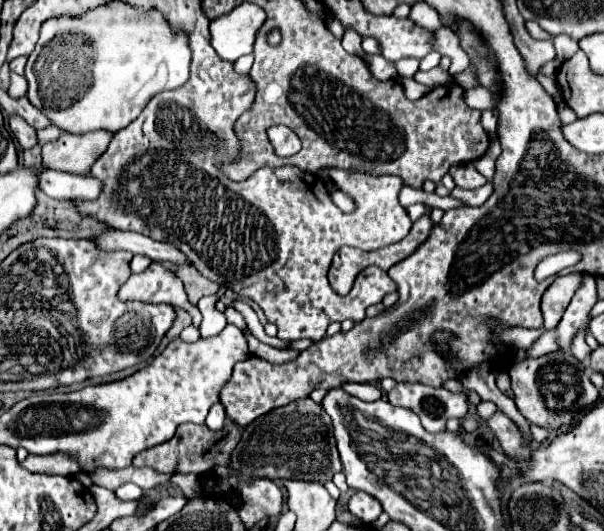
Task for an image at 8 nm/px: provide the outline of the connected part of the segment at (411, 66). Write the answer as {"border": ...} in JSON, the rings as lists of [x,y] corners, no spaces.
{"border":[[[405,58],[405,60],[399,60],[397,64],[395,64],[395,68],[397,68],[397,72],[399,72],[399,76],[403,76],[403,78],[413,78],[415,76],[415,72],[419,70],[419,60],[413,60],[413,58]]]}

